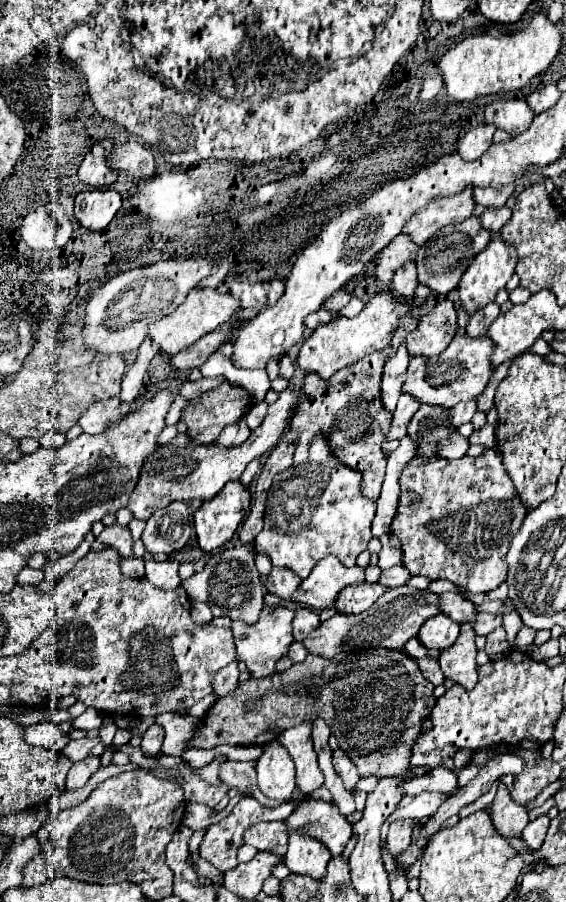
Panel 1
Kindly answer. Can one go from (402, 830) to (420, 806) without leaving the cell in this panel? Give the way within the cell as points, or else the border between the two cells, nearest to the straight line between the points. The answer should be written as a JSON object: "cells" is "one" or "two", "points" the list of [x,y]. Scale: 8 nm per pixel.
{"cells":"two","points":[[383,845],[387,840],[392,822],[407,820],[408,818],[414,820]]}

